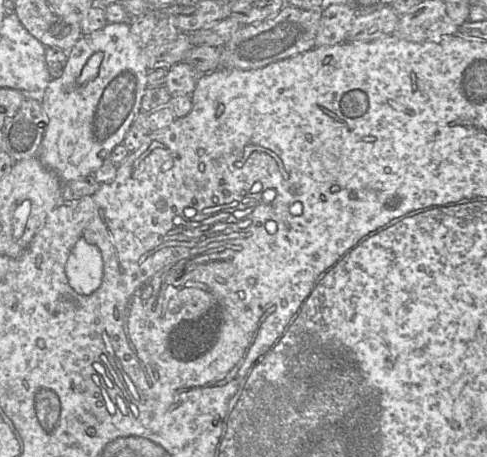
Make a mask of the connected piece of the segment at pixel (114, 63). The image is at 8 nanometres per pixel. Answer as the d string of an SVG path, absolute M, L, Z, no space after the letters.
M109 22L105 27L90 34L84 34L70 49L67 63L59 77L54 78L41 94L41 103L48 118L48 125L38 151L38 159L61 181L68 183L92 176L108 159L113 149L122 144L127 132L141 112L141 102L146 89L148 68L144 62L143 46L132 34L129 24Z

